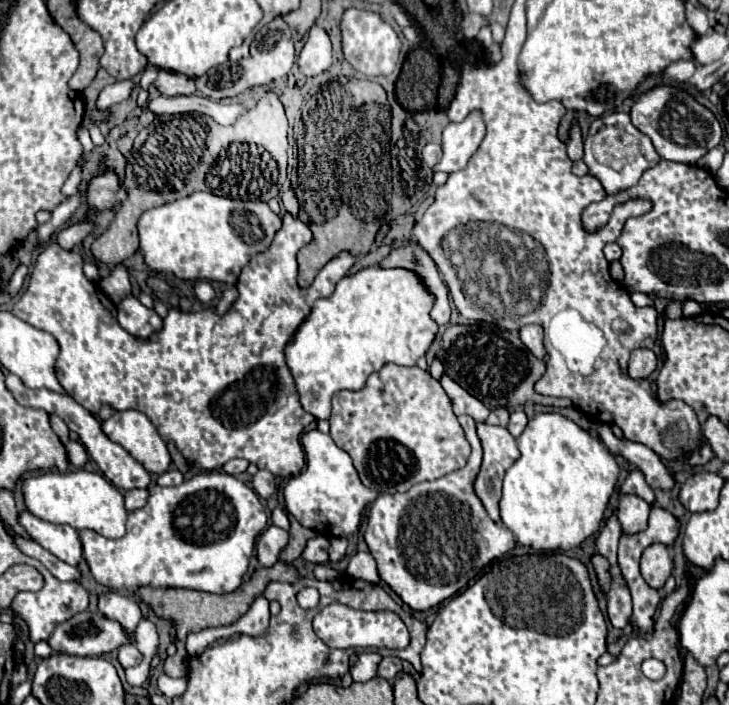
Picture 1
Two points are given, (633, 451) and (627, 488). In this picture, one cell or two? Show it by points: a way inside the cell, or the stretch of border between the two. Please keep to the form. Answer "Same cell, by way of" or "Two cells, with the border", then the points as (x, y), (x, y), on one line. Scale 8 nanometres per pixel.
Two cells, with the border (635, 468), (643, 473), (643, 476), (645, 477), (647, 484), (649, 484), (649, 486), (654, 491)

